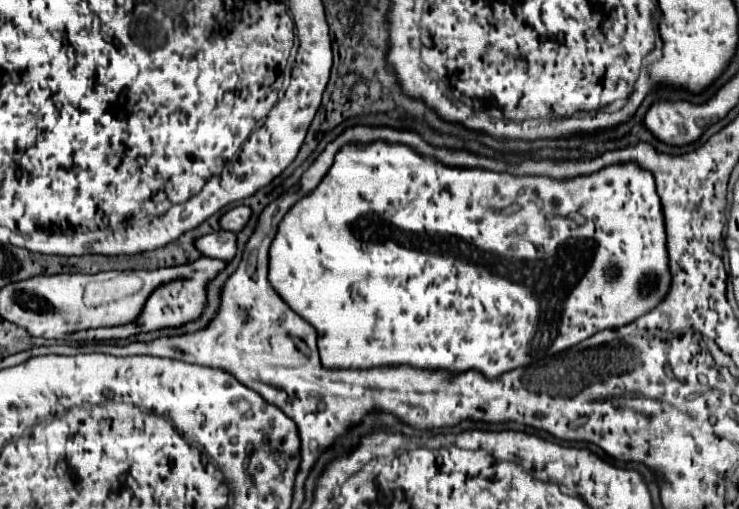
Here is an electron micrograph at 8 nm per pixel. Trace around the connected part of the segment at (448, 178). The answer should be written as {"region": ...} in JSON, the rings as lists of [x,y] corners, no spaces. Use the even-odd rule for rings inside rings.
{"region":[[[388,142],[344,146],[338,152],[334,166],[318,184],[314,194],[308,194],[306,198],[296,202],[284,216],[270,246],[268,278],[276,292],[288,302],[288,306],[316,328],[320,358],[328,368],[410,364],[414,368],[446,368],[450,372],[480,370],[488,378],[496,378],[512,368],[528,366],[530,362],[536,362],[546,354],[562,352],[604,328],[630,324],[632,320],[654,308],[670,288],[666,230],[660,198],[656,194],[652,174],[638,168],[636,164],[614,164],[590,176],[578,176],[574,180],[558,182],[546,176],[512,176],[488,170],[448,168],[434,158],[416,154],[410,146]],[[510,204],[516,204],[520,208],[510,210]]]}

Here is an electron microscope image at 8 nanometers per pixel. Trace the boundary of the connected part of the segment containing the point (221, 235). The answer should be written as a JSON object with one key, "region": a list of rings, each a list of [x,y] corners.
{"region":[[[220,230],[216,234],[208,234],[198,238],[196,248],[210,258],[218,258],[230,262],[236,256],[236,234],[228,230]]]}

